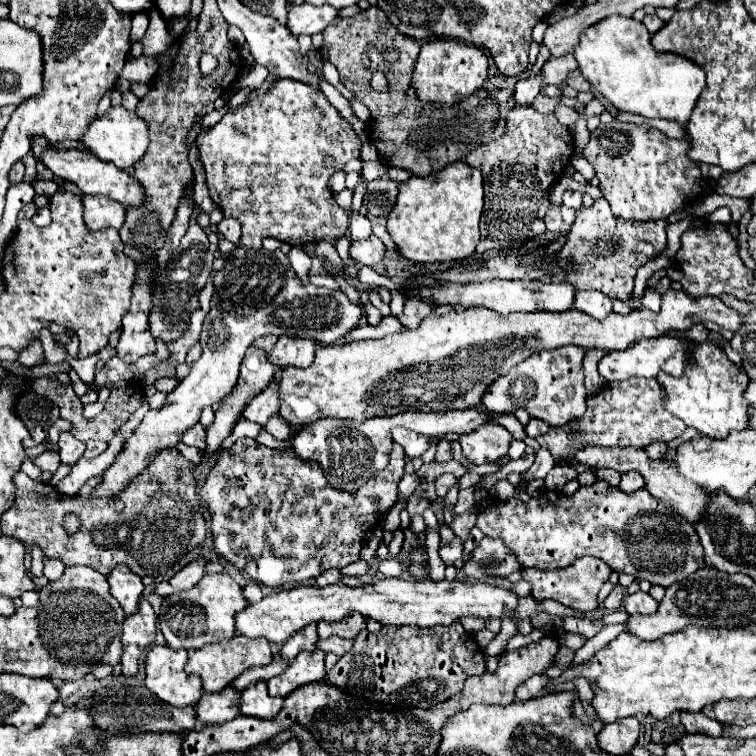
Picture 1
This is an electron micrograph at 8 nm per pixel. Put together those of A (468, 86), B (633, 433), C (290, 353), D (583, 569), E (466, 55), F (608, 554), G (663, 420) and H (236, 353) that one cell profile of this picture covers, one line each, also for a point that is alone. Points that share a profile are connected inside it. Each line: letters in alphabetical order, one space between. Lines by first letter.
A E
B G
C
D
F
H

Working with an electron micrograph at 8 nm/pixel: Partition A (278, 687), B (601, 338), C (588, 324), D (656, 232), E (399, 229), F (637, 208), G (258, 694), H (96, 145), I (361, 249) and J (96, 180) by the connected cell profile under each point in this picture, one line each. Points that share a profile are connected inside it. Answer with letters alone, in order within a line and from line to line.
A
B C
D
E
F
G
H
I
J

